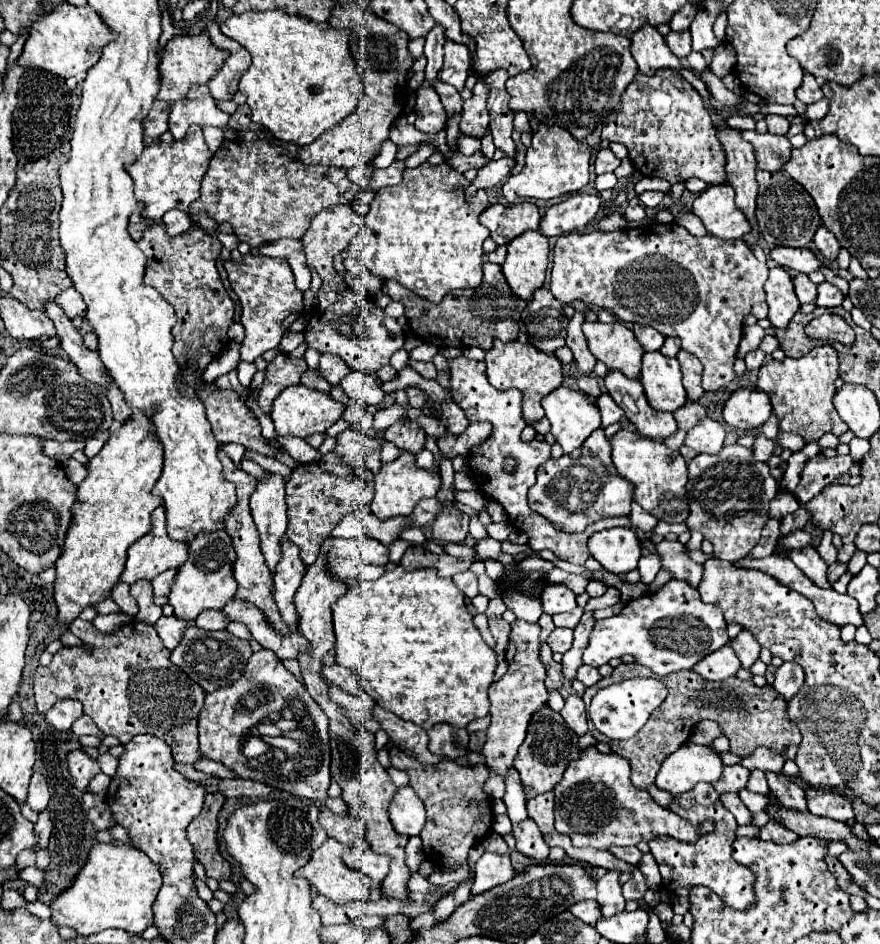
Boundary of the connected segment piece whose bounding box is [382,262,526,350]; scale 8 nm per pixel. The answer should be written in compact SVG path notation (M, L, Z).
M490 262L484 264L484 280L478 288L450 292L444 296L440 304L432 304L418 298L416 294L410 294L396 280L386 280L382 292L404 304L404 316L408 318L410 328L414 330L416 336L420 336L422 342L430 342L434 346L444 346L444 348L478 346L482 350L490 350L496 338L502 342L512 342L518 336L520 314L526 308L526 302L510 290L502 274L502 268Z

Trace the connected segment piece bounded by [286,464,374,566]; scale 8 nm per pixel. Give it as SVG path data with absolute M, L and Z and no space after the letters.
M302 464L293 470L290 480L286 482L286 504L288 504L286 538L300 548L302 562L310 566L316 562L322 544L330 536L330 530L340 522L340 518L348 512L354 512L370 504L372 498L374 498L374 474L370 470L366 470L364 476L356 474L352 478L336 478L314 464Z

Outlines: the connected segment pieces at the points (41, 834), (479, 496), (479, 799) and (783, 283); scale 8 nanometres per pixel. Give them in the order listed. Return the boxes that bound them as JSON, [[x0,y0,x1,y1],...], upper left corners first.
[[36,810,52,848],[452,487,485,511],[390,746,492,870],[764,266,800,328]]

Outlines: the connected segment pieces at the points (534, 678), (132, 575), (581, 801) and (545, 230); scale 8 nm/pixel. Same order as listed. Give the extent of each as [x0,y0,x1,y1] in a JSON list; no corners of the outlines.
[[482,620,548,778],[120,506,188,584],[554,746,712,850],[540,192,602,236]]

